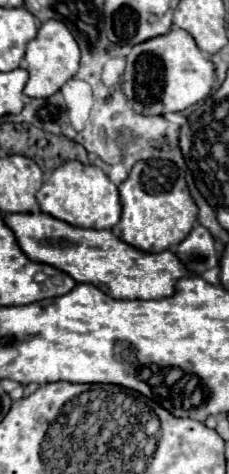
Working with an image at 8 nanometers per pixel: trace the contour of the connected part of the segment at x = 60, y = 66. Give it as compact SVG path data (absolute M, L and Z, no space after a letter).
M58 20L44 22L38 30L38 36L34 40L30 40L26 46L26 64L28 64L26 70L28 70L30 78L24 86L24 94L30 98L52 96L70 78L74 78L74 74L78 72L78 62L80 62L80 50L78 50L74 36L70 34L70 30L64 24L60 24Z

